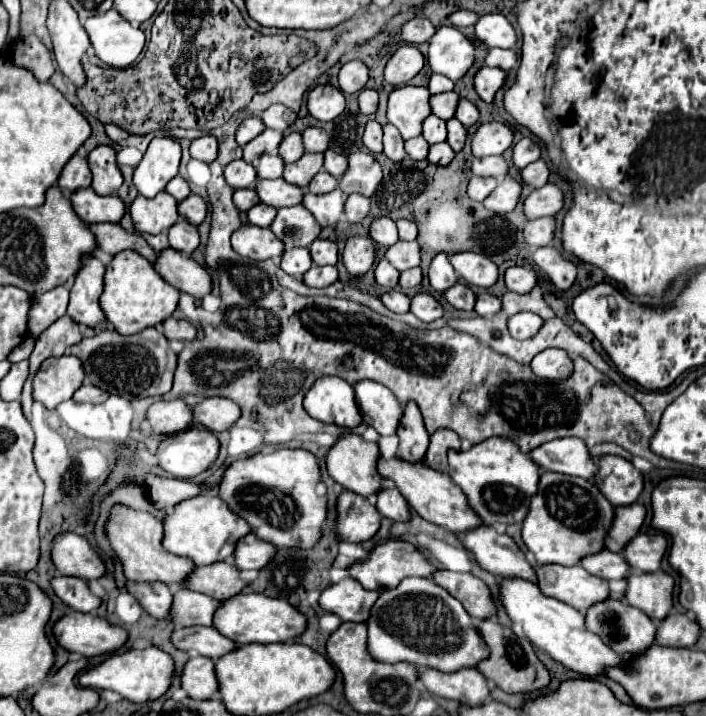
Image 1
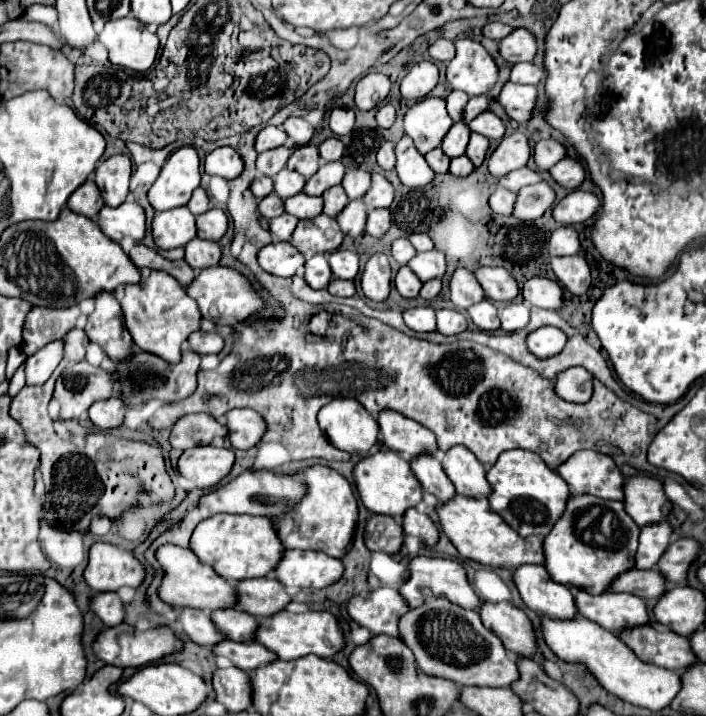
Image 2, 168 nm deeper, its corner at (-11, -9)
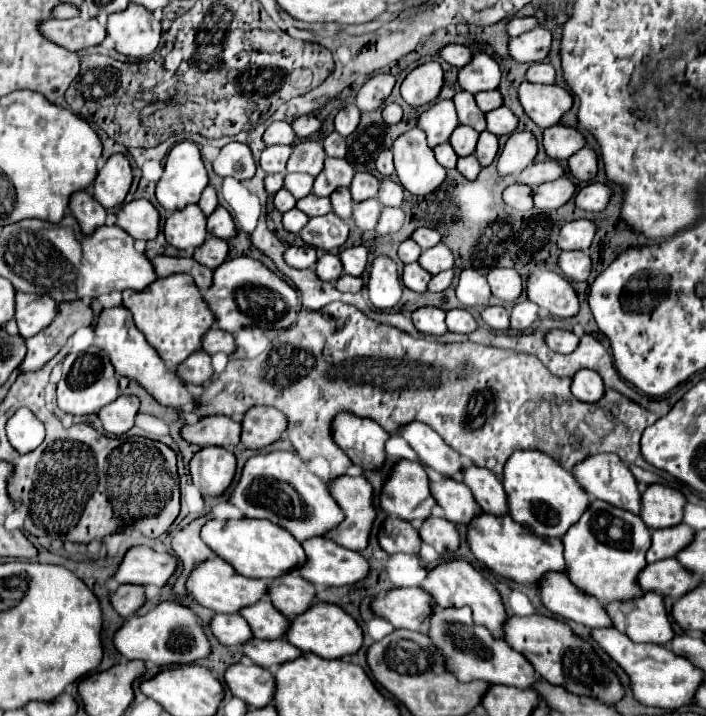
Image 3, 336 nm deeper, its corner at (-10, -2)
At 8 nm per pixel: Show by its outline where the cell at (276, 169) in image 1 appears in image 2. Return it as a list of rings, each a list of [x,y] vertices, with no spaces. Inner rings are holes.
[[[283,169],[281,173],[277,173],[273,177],[275,181],[275,193],[283,199],[287,197],[293,197],[295,193],[303,193],[303,187],[307,183],[307,179],[295,171],[289,171],[289,169]]]

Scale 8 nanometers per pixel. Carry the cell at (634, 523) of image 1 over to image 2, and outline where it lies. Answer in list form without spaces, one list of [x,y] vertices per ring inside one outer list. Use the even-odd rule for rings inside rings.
[[[663,521],[661,525],[647,525],[641,529],[639,535],[639,549],[635,555],[635,567],[637,569],[651,569],[657,565],[659,557],[669,547],[673,527]]]

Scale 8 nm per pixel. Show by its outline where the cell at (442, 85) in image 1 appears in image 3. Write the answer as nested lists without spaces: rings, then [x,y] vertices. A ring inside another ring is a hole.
[[[460,90],[454,94],[452,98],[454,106],[456,106],[456,114],[458,114],[458,120],[460,124],[466,124],[466,126],[472,126],[474,130],[482,132],[486,128],[486,120],[484,120],[484,112],[476,106],[474,102],[474,96],[466,90]]]

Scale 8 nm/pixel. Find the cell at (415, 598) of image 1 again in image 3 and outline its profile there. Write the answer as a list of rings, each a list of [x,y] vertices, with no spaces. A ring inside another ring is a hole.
[[[434,608],[430,614],[430,630],[428,638],[436,646],[436,650],[444,658],[446,670],[458,678],[460,682],[484,680],[490,684],[506,684],[516,688],[530,688],[538,678],[532,664],[516,650],[512,650],[502,638],[494,638],[494,634],[486,626],[478,626],[472,620],[472,610],[462,608]]]

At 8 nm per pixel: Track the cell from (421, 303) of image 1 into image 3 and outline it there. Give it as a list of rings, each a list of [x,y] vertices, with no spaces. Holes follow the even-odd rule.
[[[464,308],[450,310],[446,314],[446,326],[448,326],[450,332],[464,332],[464,334],[468,334],[468,332],[478,328],[478,324],[472,318],[472,314],[468,310],[464,310]]]

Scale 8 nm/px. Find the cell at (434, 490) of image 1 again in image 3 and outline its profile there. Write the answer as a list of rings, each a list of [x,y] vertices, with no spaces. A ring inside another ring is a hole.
[[[480,512],[470,520],[466,526],[466,540],[472,550],[472,554],[486,564],[492,572],[512,578],[520,584],[532,582],[536,584],[538,578],[542,578],[548,570],[564,570],[564,554],[562,554],[562,542],[560,538],[552,538],[552,544],[546,538],[540,538],[536,534],[530,534],[524,526],[514,522],[508,514],[496,516],[490,512]]]

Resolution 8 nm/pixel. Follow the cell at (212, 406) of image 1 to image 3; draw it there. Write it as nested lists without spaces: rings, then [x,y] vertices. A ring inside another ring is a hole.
[[[252,406],[242,418],[240,442],[250,450],[258,450],[280,440],[284,430],[286,416],[270,406]]]

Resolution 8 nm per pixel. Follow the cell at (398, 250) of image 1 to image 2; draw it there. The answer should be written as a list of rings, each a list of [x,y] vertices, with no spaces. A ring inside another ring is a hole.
[[[427,251],[427,253],[417,253],[411,261],[409,267],[413,269],[413,273],[421,279],[421,281],[429,281],[435,277],[443,277],[445,275],[445,255],[441,251]]]

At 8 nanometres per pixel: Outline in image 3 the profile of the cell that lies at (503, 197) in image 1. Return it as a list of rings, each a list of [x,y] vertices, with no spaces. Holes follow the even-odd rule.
[[[558,178],[554,182],[544,182],[538,188],[534,188],[534,208],[538,210],[554,210],[562,204],[566,204],[576,192],[576,186],[566,180]]]

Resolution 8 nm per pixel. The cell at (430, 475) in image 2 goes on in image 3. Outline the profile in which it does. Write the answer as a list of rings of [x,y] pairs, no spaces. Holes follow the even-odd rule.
[[[442,478],[442,482],[430,482],[430,492],[438,506],[444,510],[444,518],[450,522],[466,524],[468,518],[480,514],[482,508],[474,502],[470,490],[456,478]]]

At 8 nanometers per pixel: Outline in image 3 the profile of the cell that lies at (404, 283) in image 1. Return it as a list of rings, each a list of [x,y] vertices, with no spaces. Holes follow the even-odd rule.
[[[446,270],[446,272],[436,274],[436,276],[432,276],[432,280],[428,284],[428,290],[430,292],[442,292],[442,290],[446,290],[450,286],[452,278],[454,278],[454,270]]]

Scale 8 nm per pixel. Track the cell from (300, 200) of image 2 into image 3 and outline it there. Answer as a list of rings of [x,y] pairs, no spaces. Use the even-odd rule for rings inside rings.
[[[308,194],[304,198],[300,198],[296,202],[296,208],[306,212],[308,216],[324,216],[332,210],[330,206],[330,198],[320,198],[320,196],[314,196],[314,194]]]

